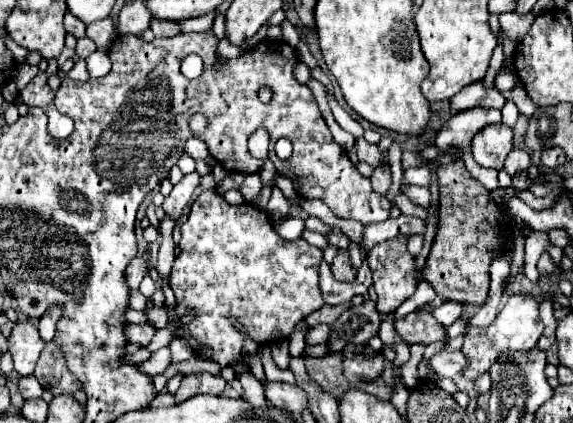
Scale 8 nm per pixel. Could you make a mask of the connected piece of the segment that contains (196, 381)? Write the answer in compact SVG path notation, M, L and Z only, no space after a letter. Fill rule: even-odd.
M209 372L189 374L189 376L183 376L181 386L179 386L177 394L175 394L175 402L183 402L183 400L187 400L191 396L197 396L197 394L221 396L225 386L227 386L227 382L221 376L213 376Z

